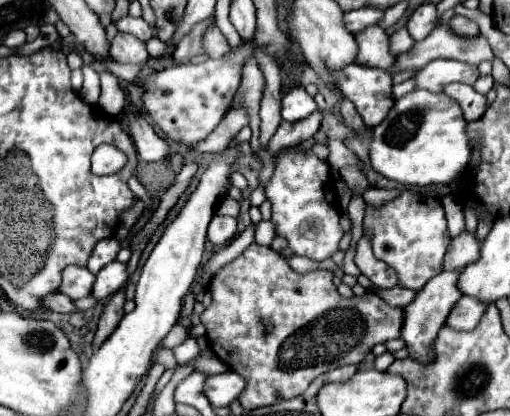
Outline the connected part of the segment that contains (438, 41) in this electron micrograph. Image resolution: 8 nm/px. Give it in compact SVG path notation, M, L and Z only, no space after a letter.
M440 25L424 41L414 43L410 51L398 55L396 65L390 69L390 73L394 75L406 69L422 69L434 59L458 59L478 65L480 61L494 61L494 53L486 37L458 37L450 31L448 25Z

